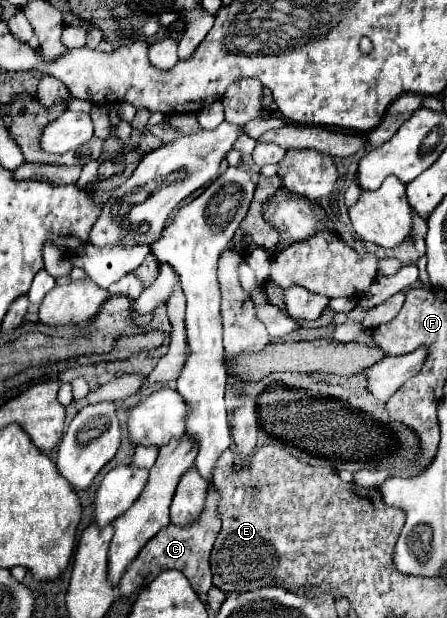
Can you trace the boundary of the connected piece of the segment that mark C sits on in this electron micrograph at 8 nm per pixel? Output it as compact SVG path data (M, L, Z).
M211 486L209 488L209 494L207 494L207 502L205 502L205 512L201 514L201 518L191 524L191 526L175 526L175 524L169 524L165 526L163 530L159 530L143 548L141 552L137 554L137 558L127 566L125 574L121 576L121 582L119 582L119 592L123 596L129 596L133 594L135 590L147 586L157 574L161 574L163 570L179 570L187 576L187 580L191 582L193 590L203 596L209 592L209 588L213 586L211 584L211 568L209 568L209 554L211 554L211 548L213 548L213 542L221 530L221 516L217 512L219 508L219 502L217 502L219 494L215 492L215 488Z

